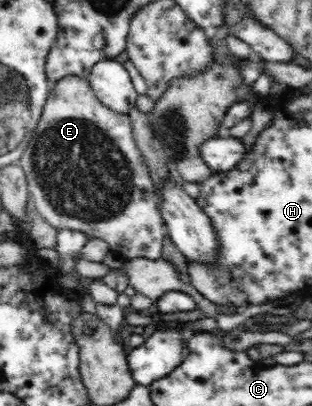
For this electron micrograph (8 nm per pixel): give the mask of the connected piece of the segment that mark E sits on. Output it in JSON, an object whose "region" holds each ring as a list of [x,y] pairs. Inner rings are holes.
{"region":[[[70,74],[54,82],[32,140],[27,142],[18,165],[25,172],[34,208],[48,224],[57,229],[79,230],[89,237],[100,238],[108,243],[112,253],[124,261],[161,258],[166,228],[158,209],[151,172],[133,139],[130,117],[104,106],[94,94],[88,79]]]}

